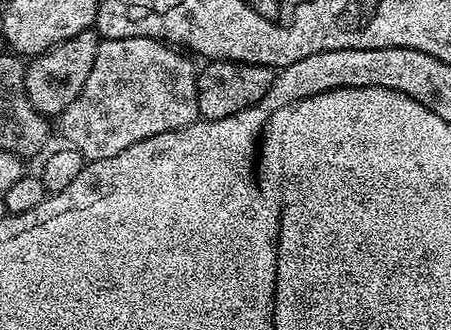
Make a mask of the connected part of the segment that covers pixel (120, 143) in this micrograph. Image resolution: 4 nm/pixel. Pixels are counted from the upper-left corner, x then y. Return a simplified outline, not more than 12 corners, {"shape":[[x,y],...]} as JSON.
{"shape":[[147,36],[102,40],[60,117],[87,161],[187,128],[199,69]]}

